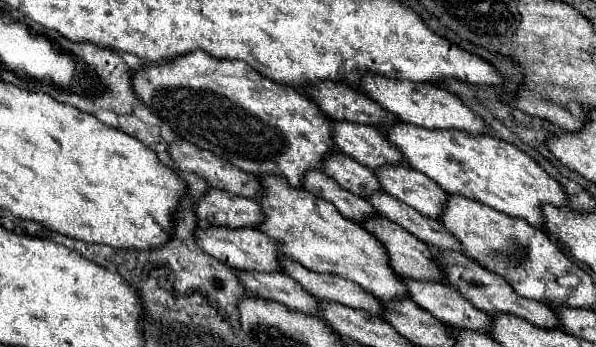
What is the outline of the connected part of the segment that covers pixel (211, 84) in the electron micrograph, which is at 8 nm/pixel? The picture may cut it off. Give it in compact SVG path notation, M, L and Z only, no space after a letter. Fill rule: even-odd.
M192 51L162 65L146 65L144 69L136 71L134 91L140 101L162 117L164 123L170 125L182 139L228 159L232 165L248 173L282 175L296 189L302 189L304 173L320 169L324 157L336 151L332 139L332 119L322 113L322 109L310 97L298 89L262 77L244 61L218 61L204 51Z

